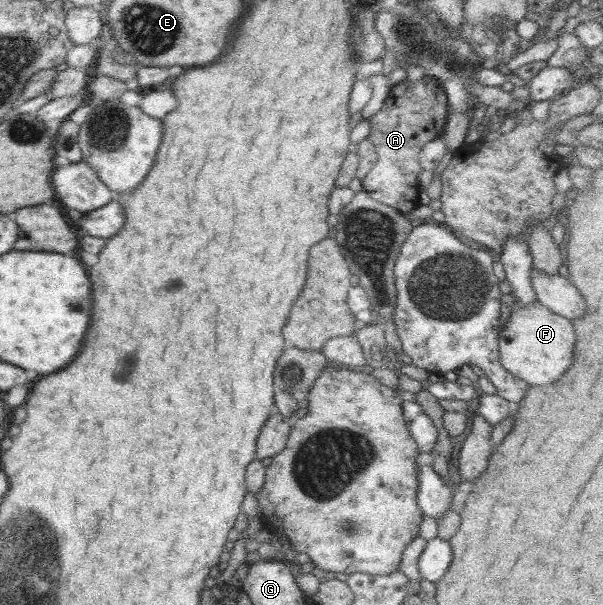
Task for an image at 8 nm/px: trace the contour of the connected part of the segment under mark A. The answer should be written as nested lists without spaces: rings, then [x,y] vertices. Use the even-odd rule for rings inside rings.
[[[424,77],[417,82],[405,80],[390,89],[390,94],[384,101],[382,110],[372,115],[368,121],[370,135],[367,137],[374,145],[375,154],[379,155],[376,165],[362,178],[362,187],[375,201],[397,208],[407,217],[417,207],[421,206],[419,192],[422,187],[417,180],[419,173],[423,171],[418,161],[418,154],[422,145],[428,141],[439,138],[446,126],[448,118],[448,101],[443,85],[439,85],[434,78]]]

